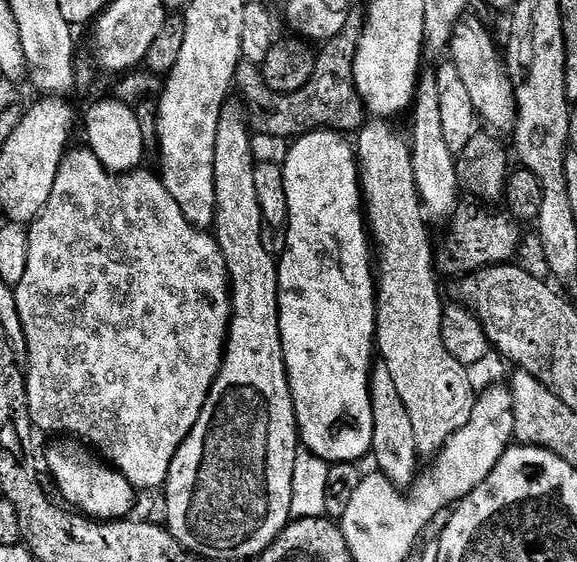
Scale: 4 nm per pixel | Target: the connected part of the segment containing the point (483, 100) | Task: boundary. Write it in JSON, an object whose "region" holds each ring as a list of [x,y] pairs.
{"region":[[[465,16],[453,34],[449,57],[466,85],[478,118],[484,124],[486,122],[489,125],[487,127],[494,132],[509,135],[516,130],[517,103],[514,101],[513,83],[509,79],[508,71],[504,69],[504,58],[488,30],[488,24],[477,21],[475,16]]]}

